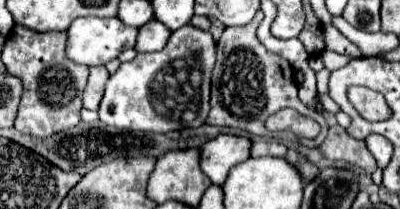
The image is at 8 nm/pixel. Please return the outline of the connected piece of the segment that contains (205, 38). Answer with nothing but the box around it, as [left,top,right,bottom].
[99,24,215,134]

